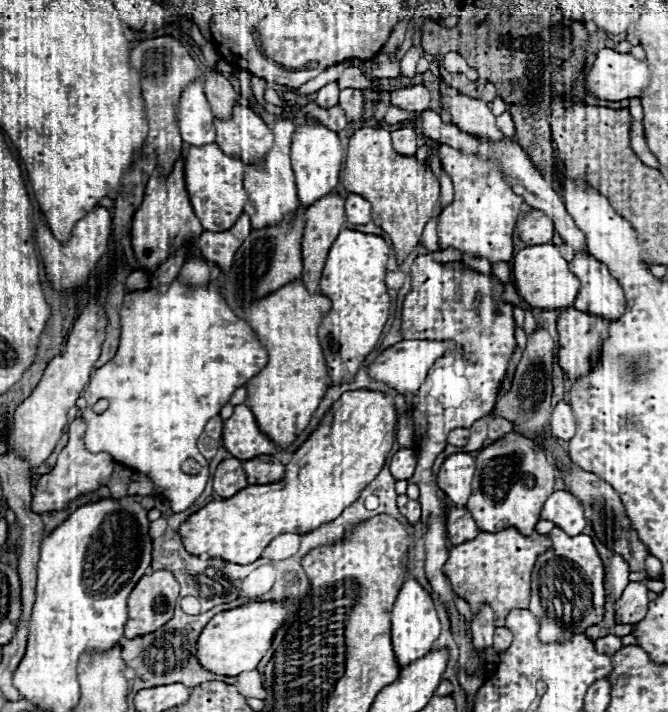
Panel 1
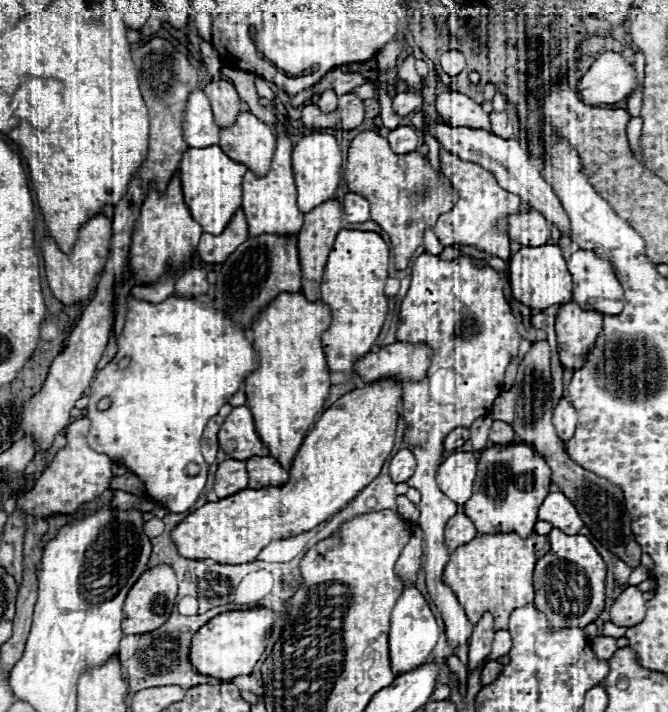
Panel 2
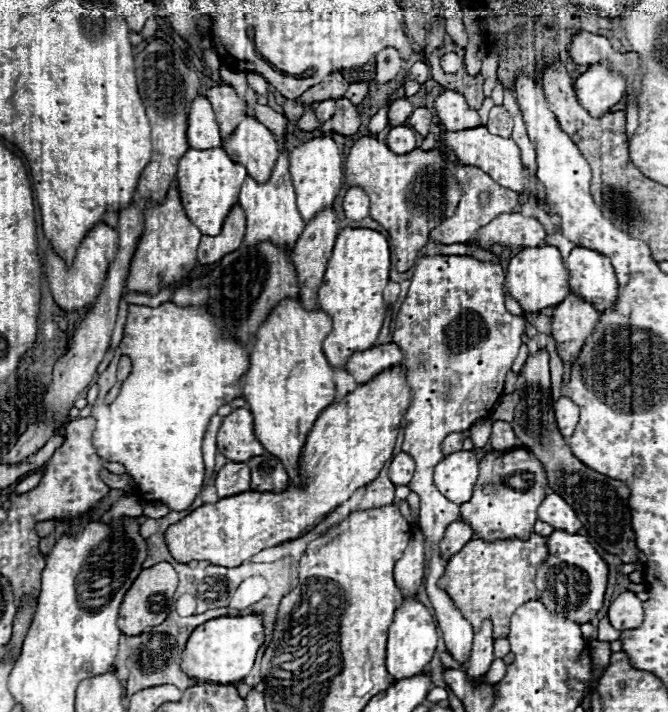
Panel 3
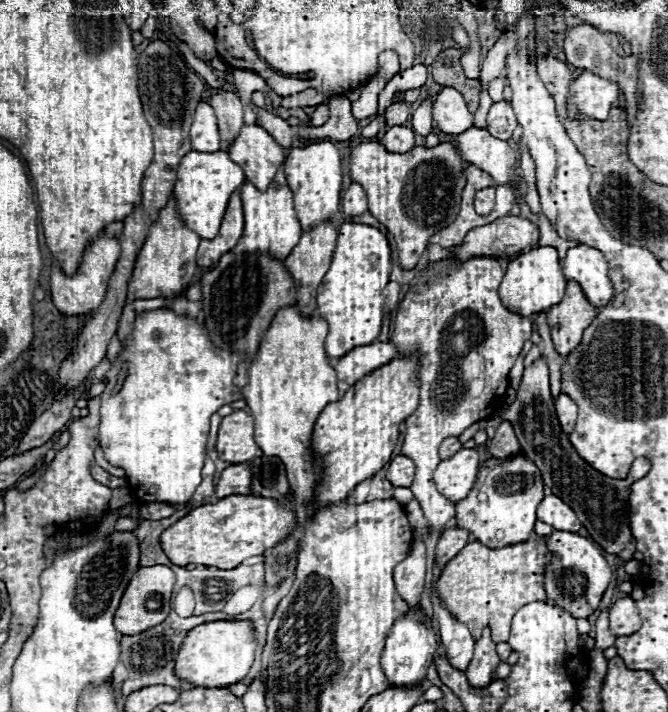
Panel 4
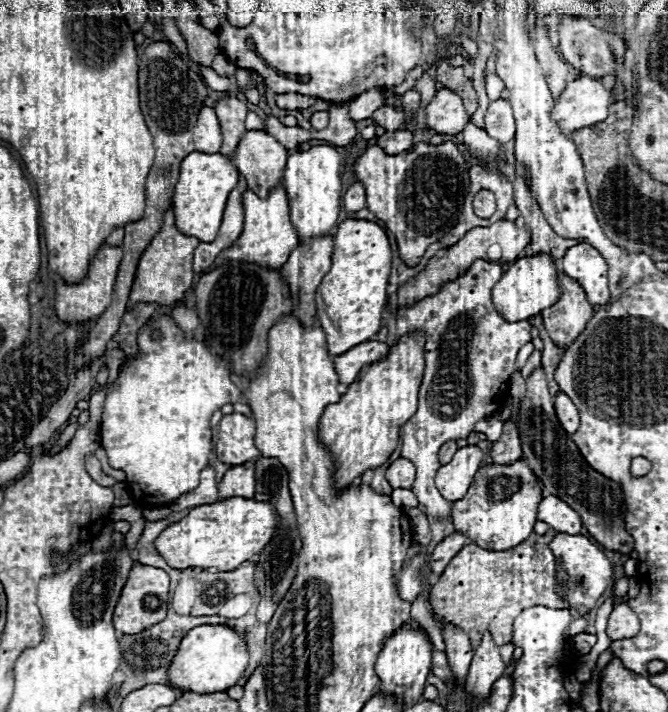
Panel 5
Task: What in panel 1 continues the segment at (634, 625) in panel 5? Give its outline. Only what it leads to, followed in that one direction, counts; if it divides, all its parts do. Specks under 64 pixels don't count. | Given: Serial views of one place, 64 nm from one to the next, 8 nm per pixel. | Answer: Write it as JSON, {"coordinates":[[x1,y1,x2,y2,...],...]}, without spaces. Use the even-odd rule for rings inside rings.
{"coordinates":[[630,582,616,602,616,616,622,624,636,624,646,616,648,610,648,588,644,582]]}

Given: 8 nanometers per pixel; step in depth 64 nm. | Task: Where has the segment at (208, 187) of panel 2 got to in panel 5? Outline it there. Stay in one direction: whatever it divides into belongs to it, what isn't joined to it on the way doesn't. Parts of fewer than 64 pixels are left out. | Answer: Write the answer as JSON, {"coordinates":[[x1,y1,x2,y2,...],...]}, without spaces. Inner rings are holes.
{"coordinates":[[192,152,182,160,180,166,180,178,174,190,172,206,176,214,176,226,182,234,196,236,200,242,210,242,216,238,220,222,222,222,222,212,228,200,228,194,236,188,238,184,238,170,230,158,224,154,202,154,202,152]]}

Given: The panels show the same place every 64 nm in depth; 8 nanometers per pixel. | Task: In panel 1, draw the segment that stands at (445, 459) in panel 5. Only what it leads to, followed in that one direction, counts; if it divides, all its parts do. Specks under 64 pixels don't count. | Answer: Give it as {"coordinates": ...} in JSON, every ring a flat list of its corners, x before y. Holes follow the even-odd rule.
{"coordinates":[[456,428,448,436,448,444,452,444,452,446,466,446,468,438,470,438,470,430,468,428]]}

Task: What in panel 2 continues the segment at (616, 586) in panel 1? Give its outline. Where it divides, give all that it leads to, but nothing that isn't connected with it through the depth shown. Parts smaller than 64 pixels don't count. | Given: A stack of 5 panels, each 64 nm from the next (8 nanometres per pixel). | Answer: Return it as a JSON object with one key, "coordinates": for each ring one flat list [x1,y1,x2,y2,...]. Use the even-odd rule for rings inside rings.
{"coordinates":[[616,560,616,564,614,564,614,578,616,578,616,584,618,584,618,586,628,584,630,572,632,572,630,566,626,566,622,560]]}

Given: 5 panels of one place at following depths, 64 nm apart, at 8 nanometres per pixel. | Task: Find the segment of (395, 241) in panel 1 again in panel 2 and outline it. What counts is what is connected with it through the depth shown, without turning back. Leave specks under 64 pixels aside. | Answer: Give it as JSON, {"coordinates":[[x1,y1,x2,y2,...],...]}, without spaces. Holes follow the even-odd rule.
{"coordinates":[[364,130,352,140,344,168,344,180,350,192,368,198,372,220,392,240,398,270,408,266,416,248,422,244,424,230,434,226,438,216,446,214,454,206,454,200,458,200,456,190,448,186,448,180,444,184,444,178,434,172,426,158,422,158,418,152,394,154,388,138,378,130]]}

